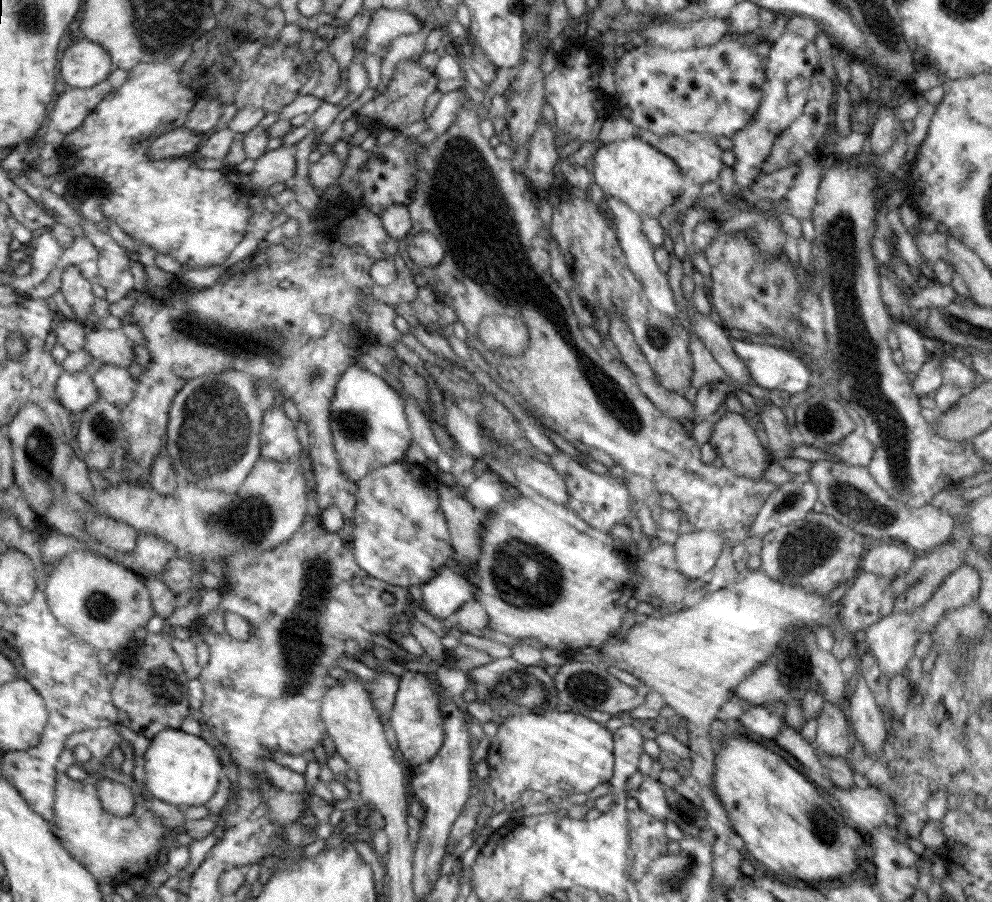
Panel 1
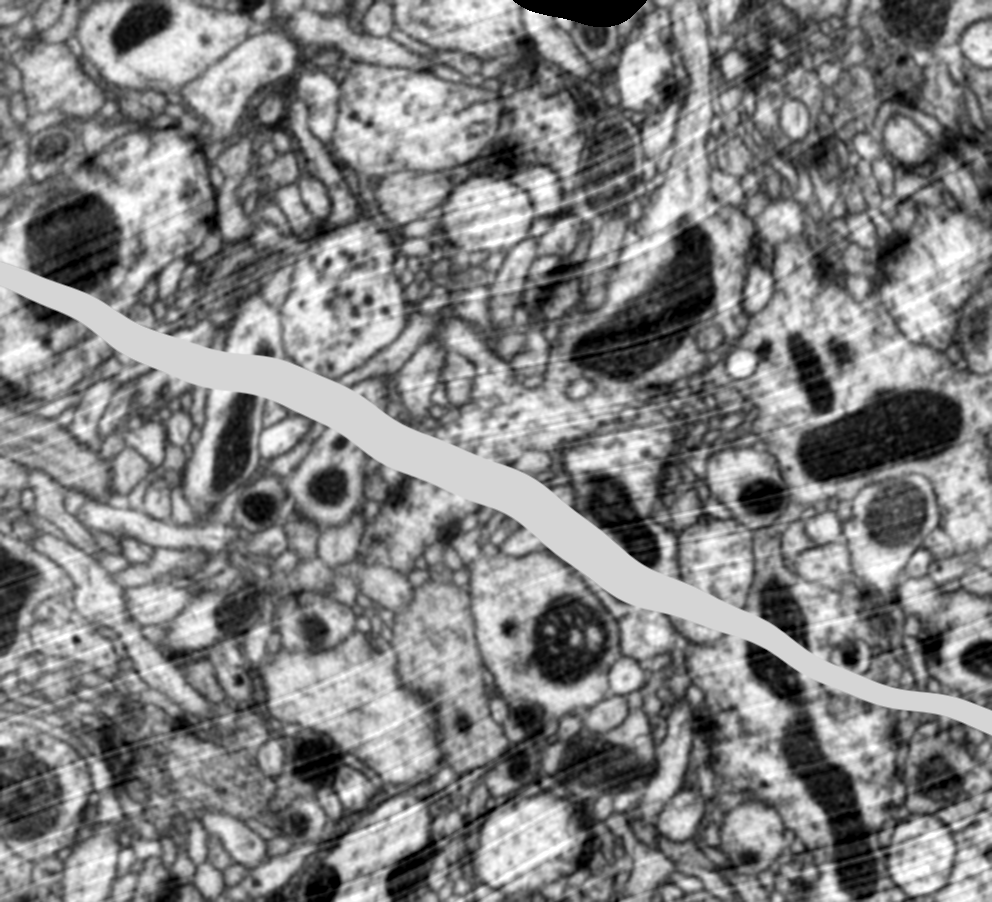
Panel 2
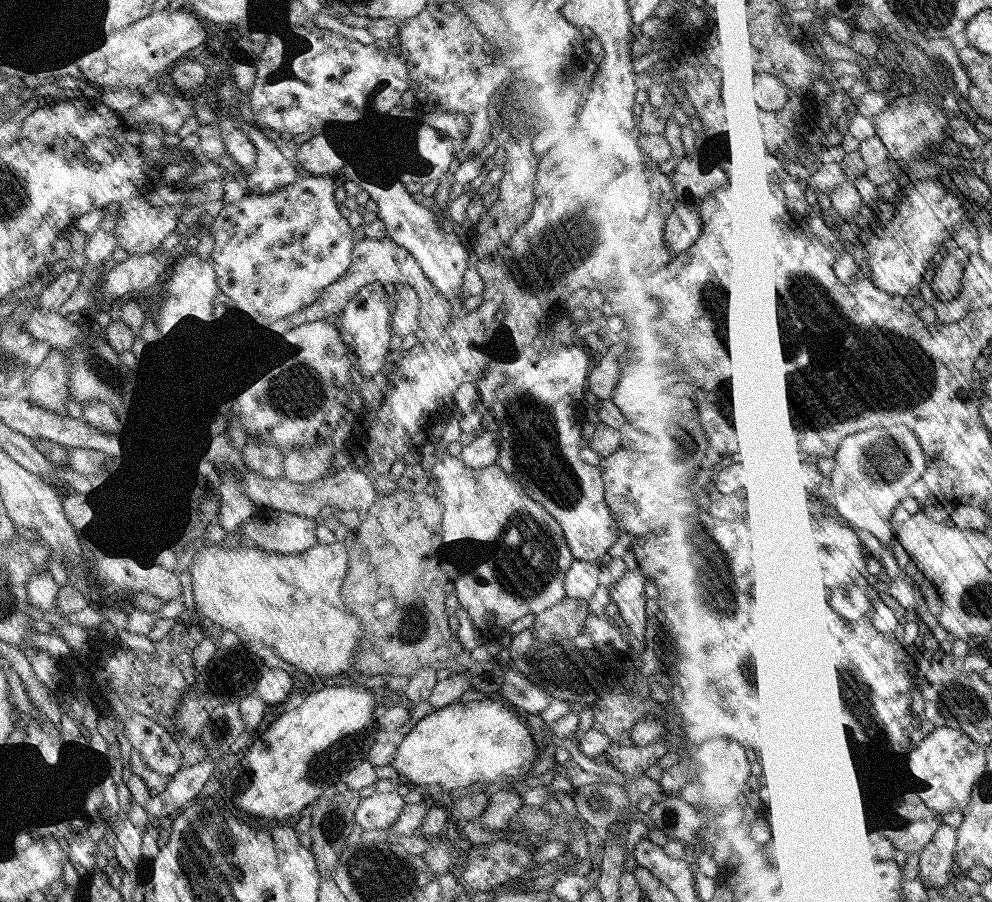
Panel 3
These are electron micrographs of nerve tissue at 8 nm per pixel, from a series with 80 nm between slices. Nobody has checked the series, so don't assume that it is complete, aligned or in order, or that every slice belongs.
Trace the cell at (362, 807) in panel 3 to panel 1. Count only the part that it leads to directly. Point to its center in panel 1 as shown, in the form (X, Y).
(653, 803)

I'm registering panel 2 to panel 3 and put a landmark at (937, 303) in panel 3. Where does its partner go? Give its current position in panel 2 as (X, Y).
(964, 354)

